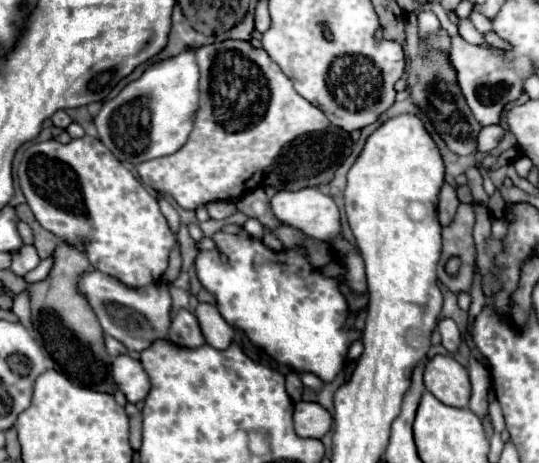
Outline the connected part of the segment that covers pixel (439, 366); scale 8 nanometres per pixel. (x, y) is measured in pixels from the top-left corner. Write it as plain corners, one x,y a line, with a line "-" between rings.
436,355
428,359
424,369
424,385
444,405
468,407
472,393
468,371
450,355

